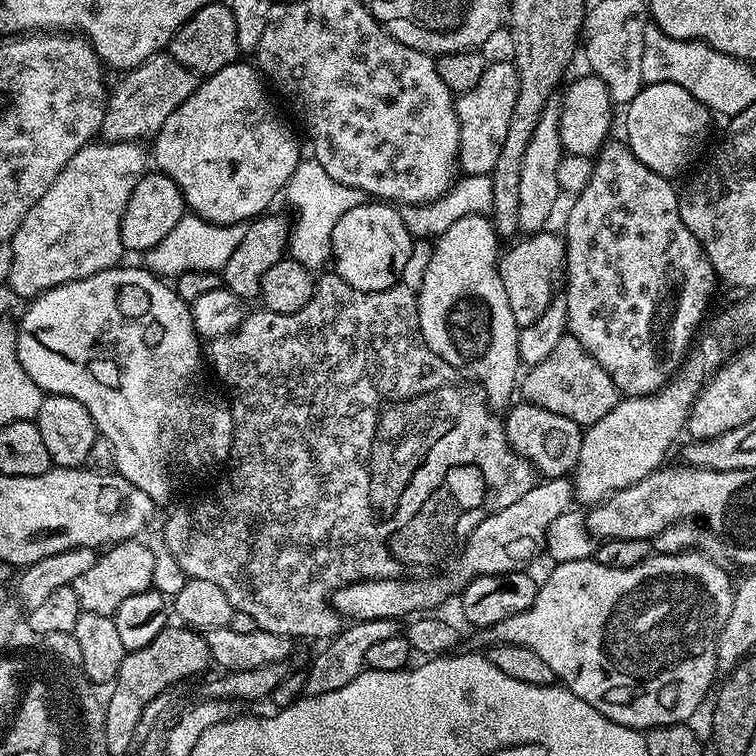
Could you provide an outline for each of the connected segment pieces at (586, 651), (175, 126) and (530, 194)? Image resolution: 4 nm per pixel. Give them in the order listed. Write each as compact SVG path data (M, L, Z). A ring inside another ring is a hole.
M683 552L677 556L651 555L638 566L630 566L626 570L618 570L610 566L602 566L594 558L591 560L575 560L574 562L562 562L553 567L553 572L537 587L534 602L518 614L510 618L502 618L494 622L494 626L473 631L471 647L476 650L487 650L494 644L513 644L514 646L526 646L526 650L534 650L550 670L554 670L556 680L563 687L572 691L582 702L594 706L606 718L618 722L627 728L647 730L658 726L670 726L691 721L692 715L700 708L700 703L709 696L717 683L718 669L716 667L716 651L718 640L722 634L722 626L726 626L726 618L730 618L730 606L734 591L734 580L731 580L724 571L725 565L715 564L709 556L702 552Z
M244 63L231 64L212 76L203 77L190 98L186 98L186 102L182 102L182 106L178 106L154 134L155 167L182 190L185 205L212 224L244 224L265 215L271 209L268 207L272 199L287 189L302 159L296 132L272 105L261 73L251 63Z
M553 102L546 106L542 118L538 120L530 146L526 148L526 158L522 162L518 202L518 222L521 233L543 232L549 227L548 219L551 218L556 203L562 199L558 186L558 166L565 154L560 137L560 104Z

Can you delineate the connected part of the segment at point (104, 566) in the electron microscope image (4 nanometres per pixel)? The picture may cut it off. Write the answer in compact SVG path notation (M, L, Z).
M133 538L105 547L90 570L84 571L71 584L74 594L78 594L81 612L115 617L118 606L122 606L126 598L147 592L155 585L152 583L156 580L156 556L142 541Z

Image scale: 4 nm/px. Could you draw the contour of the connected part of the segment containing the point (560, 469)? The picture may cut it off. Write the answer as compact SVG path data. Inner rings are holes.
M527 402L513 403L507 409L503 422L510 446L519 456L531 462L541 477L568 476L575 469L584 441L581 425L570 418L562 418L562 414L554 414L554 410L542 410L542 406Z

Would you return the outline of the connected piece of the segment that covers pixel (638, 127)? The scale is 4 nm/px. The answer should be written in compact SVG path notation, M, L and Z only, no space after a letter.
M674 82L644 84L637 97L628 103L625 112L628 112L624 116L628 149L642 162L642 166L650 166L654 174L677 178L701 159L700 151L708 140L708 127L714 116L706 105L690 94L690 90L674 86Z

